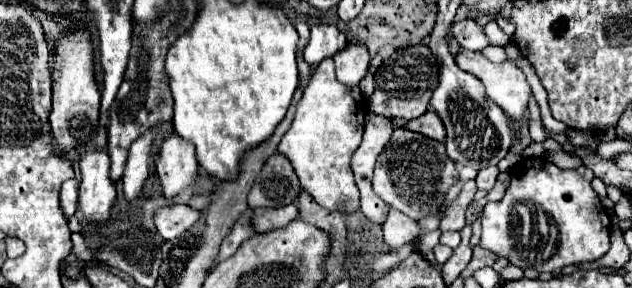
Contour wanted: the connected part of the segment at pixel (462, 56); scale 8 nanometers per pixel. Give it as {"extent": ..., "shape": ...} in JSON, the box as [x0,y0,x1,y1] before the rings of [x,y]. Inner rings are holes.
{"extent":[455,48,531,118],"shape":[[[461,48],[455,56],[455,62],[461,70],[477,76],[487,90],[487,96],[501,106],[501,110],[511,118],[521,118],[527,110],[527,100],[531,88],[525,80],[525,74],[513,62],[493,64],[483,52],[473,52]]]}

